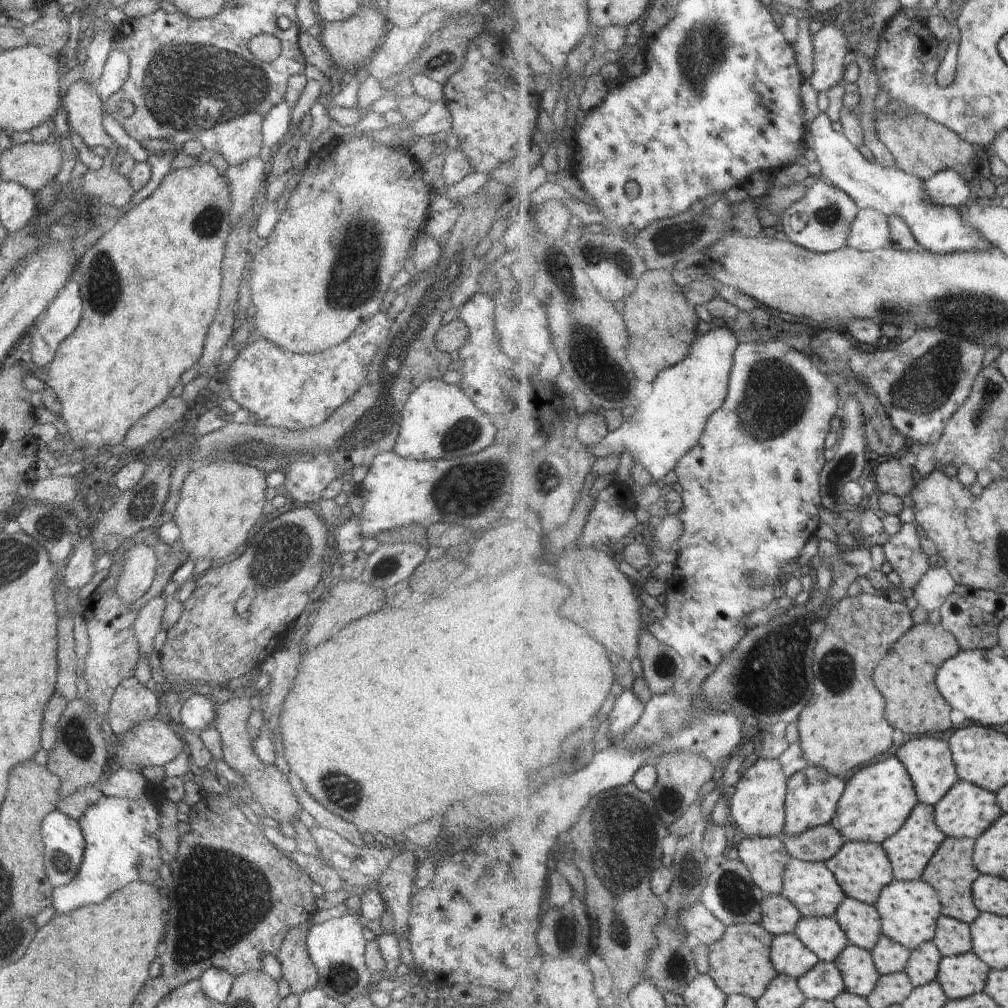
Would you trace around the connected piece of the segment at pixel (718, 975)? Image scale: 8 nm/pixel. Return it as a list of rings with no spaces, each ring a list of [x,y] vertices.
[[[763,923],[728,925],[725,936],[709,946],[711,948],[709,973],[728,995],[740,993],[756,1000],[762,999],[770,982],[780,974],[772,958],[775,937]]]

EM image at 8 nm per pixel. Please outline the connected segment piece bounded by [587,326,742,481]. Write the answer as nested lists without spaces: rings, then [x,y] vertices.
[[[728,326],[714,328],[710,334],[700,336],[694,344],[692,356],[688,356],[688,360],[680,362],[676,368],[668,368],[668,372],[660,374],[660,378],[658,378],[658,382],[652,390],[654,394],[649,395],[637,406],[637,410],[632,417],[625,420],[618,429],[609,433],[597,445],[587,448],[596,457],[618,455],[621,459],[626,451],[630,451],[635,456],[635,463],[646,468],[653,479],[662,481],[662,478],[668,472],[677,470],[678,463],[684,456],[699,446],[711,416],[724,406],[731,388],[732,371],[735,368],[735,354],[741,344],[737,332]]]

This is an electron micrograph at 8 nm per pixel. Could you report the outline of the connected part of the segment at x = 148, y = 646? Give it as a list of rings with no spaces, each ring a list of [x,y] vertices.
[[[163,594],[151,598],[139,610],[133,622],[134,632],[139,644],[141,656],[149,656],[153,652],[153,640],[161,629],[161,618],[167,604],[167,597]]]

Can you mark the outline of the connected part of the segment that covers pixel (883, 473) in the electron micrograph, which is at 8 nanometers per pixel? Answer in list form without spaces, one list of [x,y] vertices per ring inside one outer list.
[[[907,450],[901,457],[880,464],[875,472],[878,488],[882,493],[894,493],[901,497],[912,494],[919,478],[916,462],[917,454]]]

